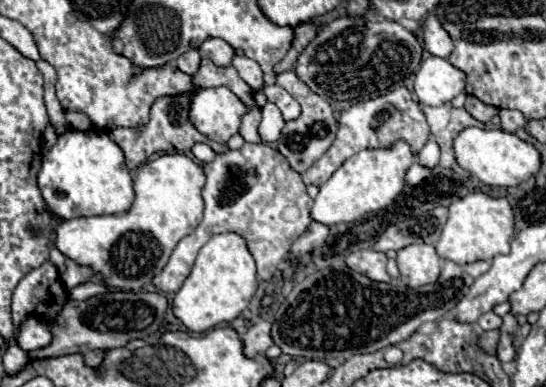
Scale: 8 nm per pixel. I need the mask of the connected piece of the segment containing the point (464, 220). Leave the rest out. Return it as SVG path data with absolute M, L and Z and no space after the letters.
M474 191L448 207L448 221L436 245L440 257L458 265L474 261L492 261L496 255L510 253L510 239L514 237L514 211L504 197L490 197L488 193Z

